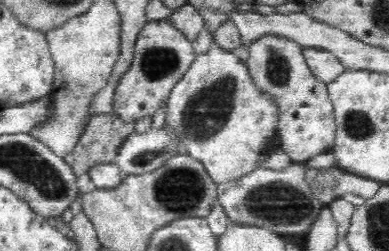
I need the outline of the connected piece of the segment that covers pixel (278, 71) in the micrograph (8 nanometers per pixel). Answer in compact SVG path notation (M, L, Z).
M262 36L249 46L247 66L257 90L267 94L278 105L278 132L282 150L291 162L307 162L331 151L336 134L333 104L327 84L307 66L303 46L283 36Z

